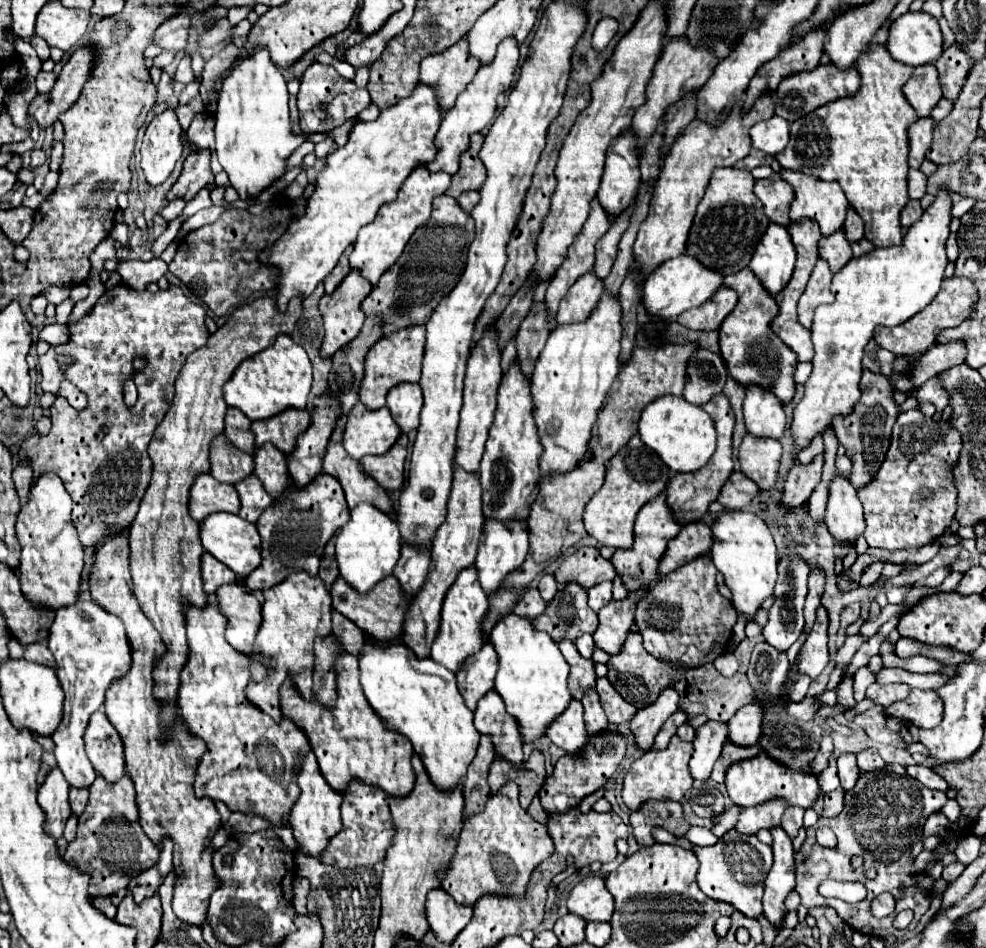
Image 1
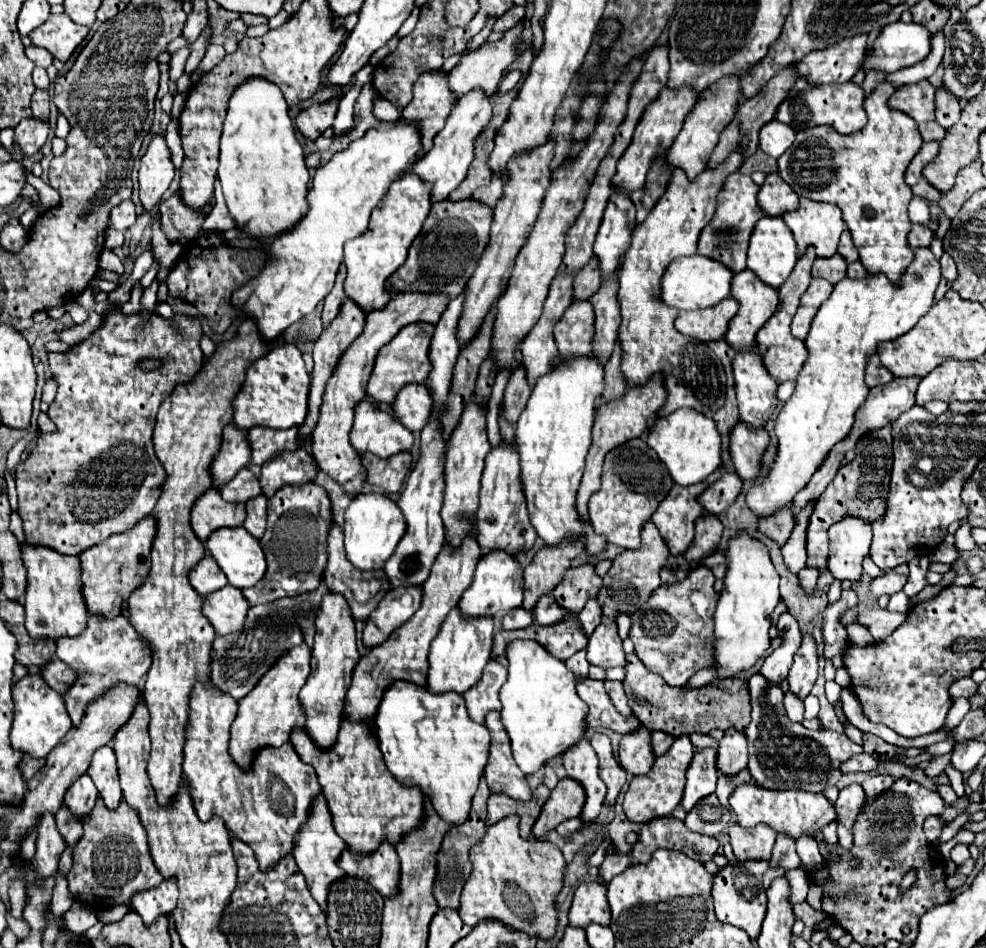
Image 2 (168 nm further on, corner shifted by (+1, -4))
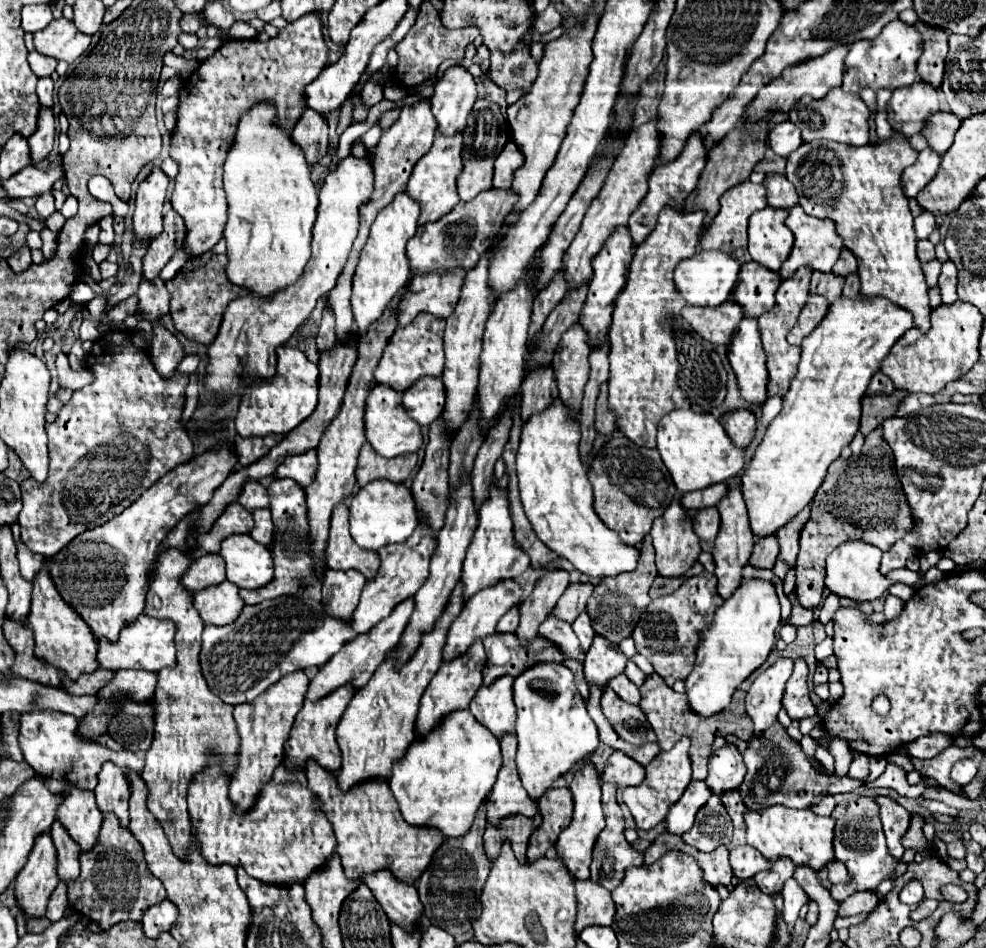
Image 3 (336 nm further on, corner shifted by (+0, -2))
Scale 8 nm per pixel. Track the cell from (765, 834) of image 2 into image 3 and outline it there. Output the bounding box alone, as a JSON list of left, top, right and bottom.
[730,845,772,879]

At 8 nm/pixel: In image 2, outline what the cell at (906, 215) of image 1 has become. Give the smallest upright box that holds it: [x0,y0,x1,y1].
[909,225,933,249]

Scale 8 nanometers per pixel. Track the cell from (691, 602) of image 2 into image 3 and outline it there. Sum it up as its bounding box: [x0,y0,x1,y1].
[632,573,724,687]

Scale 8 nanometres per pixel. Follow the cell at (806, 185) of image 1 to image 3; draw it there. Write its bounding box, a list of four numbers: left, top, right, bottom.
[780,205,842,279]

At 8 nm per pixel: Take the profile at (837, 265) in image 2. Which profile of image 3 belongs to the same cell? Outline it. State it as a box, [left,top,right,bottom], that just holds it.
[810,271,844,303]

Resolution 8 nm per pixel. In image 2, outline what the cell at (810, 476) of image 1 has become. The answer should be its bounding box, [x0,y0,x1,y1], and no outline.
[759,509,793,547]

